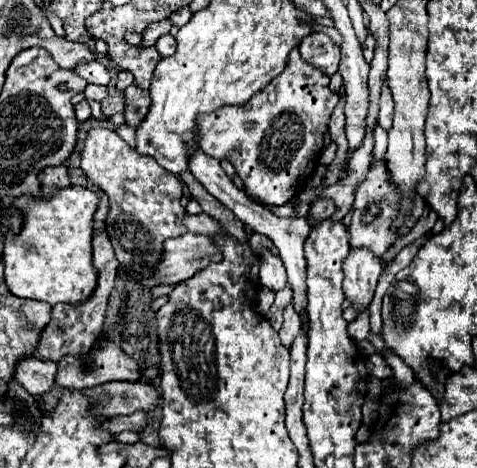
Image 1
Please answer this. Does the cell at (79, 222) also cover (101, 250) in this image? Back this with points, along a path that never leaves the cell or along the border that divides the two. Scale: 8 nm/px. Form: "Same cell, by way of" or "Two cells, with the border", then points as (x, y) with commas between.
Two cells, with the border (83, 302), (89, 298), (89, 295), (92, 295), (97, 282), (97, 270), (92, 264), (92, 240), (94, 233), (93, 219), (98, 209), (99, 192)

